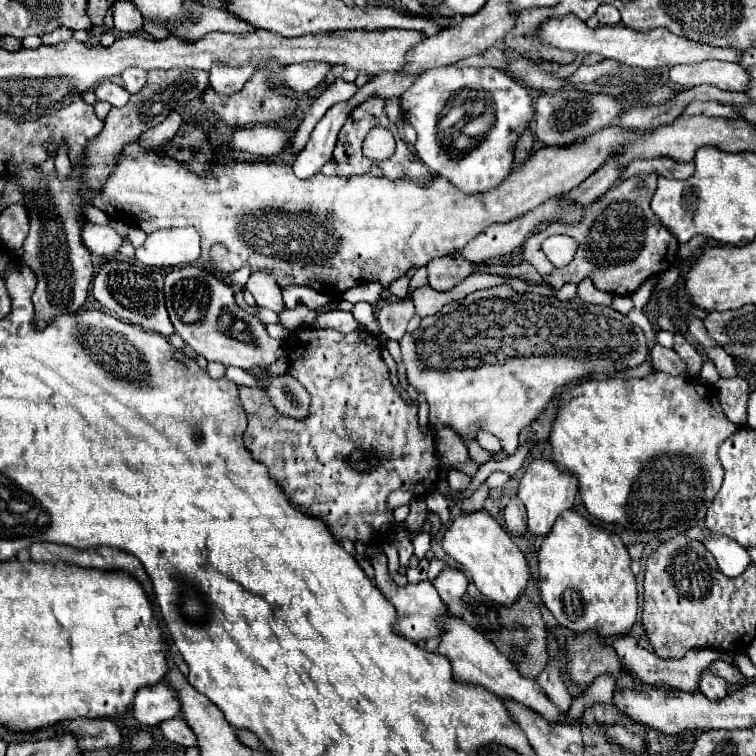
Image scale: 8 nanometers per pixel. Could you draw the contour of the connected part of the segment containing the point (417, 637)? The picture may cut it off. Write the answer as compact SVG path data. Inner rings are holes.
M380 553L374 557L374 571L376 571L376 587L380 589L380 593L392 603L392 607L398 613L398 623L394 625L394 631L414 643L430 639L430 637L438 637L440 635L440 627L438 627L438 619L442 619L442 615L446 615L446 607L442 603L442 599L438 597L438 593L434 591L434 585L430 581L422 581L422 583L408 583L404 587L398 587L390 575L388 575L388 567L386 567L386 555Z

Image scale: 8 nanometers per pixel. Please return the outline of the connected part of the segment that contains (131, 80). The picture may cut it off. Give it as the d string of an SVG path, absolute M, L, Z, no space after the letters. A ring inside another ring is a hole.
M130 67L130 71L122 73L122 83L128 93L138 93L146 85L146 79L148 79L148 73L138 67Z

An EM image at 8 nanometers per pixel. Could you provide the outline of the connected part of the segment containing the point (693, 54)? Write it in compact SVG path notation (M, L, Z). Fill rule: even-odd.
M568 15L566 19L550 19L542 23L538 29L538 39L542 43L574 51L574 53L600 53L606 59L614 59L618 63L626 63L632 67L642 67L642 69L656 69L656 67L672 67L680 63L700 63L706 59L718 59L718 61L732 61L740 63L742 51L734 47L712 47L706 43L696 43L684 37L678 37L666 29L650 29L650 31L632 31L628 27L598 27L590 29L586 27L584 21L580 21L576 15Z

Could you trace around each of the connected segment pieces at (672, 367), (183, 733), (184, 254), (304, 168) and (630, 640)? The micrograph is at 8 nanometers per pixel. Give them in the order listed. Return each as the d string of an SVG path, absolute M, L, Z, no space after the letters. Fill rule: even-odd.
M654 345L650 351L652 357L652 365L656 371L664 371L668 375L682 375L688 377L686 371L686 363L678 357L678 353L674 349L666 349L662 345Z
M180 717L162 723L162 725L160 725L160 731L162 731L162 735L164 735L168 741L172 741L172 743L176 743L176 745L182 745L182 747L196 747L196 745L198 745L194 731L192 731L192 729L188 727L188 723L186 723L184 719L180 719Z
M194 227L154 231L146 243L136 249L136 259L152 267L170 267L194 263L200 257L200 235Z
M336 103L332 105L326 115L320 119L320 123L314 127L310 141L306 143L304 151L296 157L296 161L292 163L294 175L298 179L308 179L314 173L320 171L320 167L324 163L328 163L332 159L332 151L334 151L334 143L336 143L336 135L342 129L342 125L346 123L348 115L350 115L350 107L346 107L346 103Z
M618 637L614 639L614 649L618 653L618 659L622 659L622 667L624 671L648 685L658 685L658 687L674 687L674 689L686 689L686 691L696 691L698 689L698 681L700 681L700 673L702 669L706 669L706 665L710 665L712 661L723 660L731 663L734 653L726 651L714 651L714 649L694 649L690 651L686 657L676 659L676 661L660 661L656 659L654 651L644 649L638 645L638 641L634 637Z

